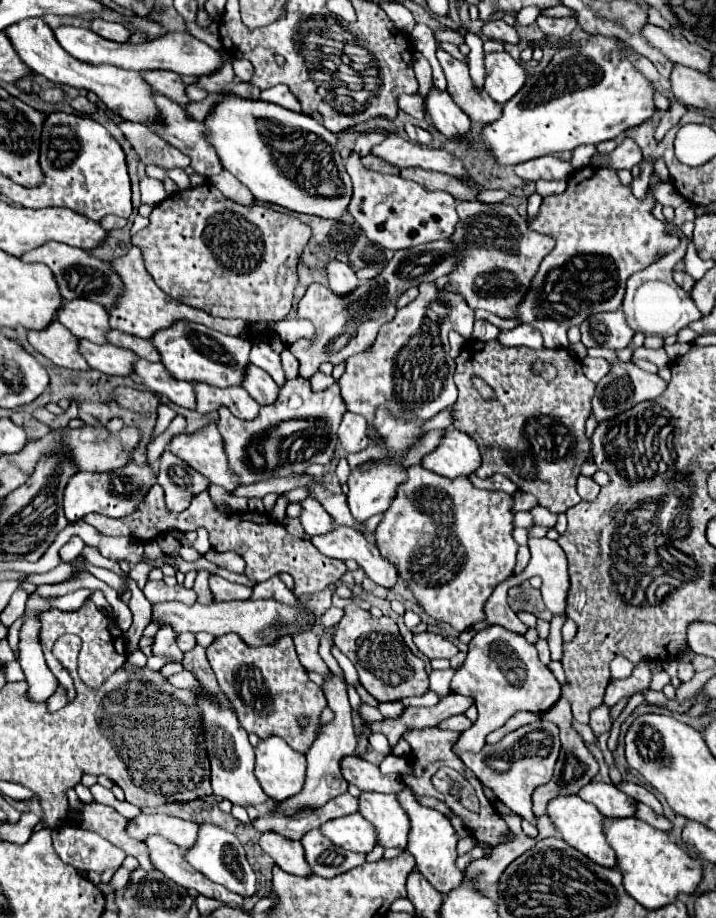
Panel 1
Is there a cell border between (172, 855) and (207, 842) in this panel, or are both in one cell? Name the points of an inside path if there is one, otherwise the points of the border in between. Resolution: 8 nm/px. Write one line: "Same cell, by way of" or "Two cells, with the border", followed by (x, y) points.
Two cells, with the border (185, 851), (185, 859), (196, 870), (202, 872), (212, 882), (244, 897)

